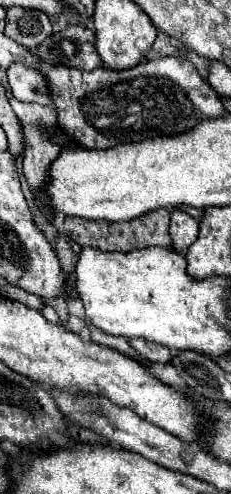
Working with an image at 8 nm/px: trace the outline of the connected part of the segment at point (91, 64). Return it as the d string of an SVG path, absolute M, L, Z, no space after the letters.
M70 25L64 31L52 33L40 47L34 49L52 63L68 63L68 67L84 67L92 71L102 65L96 53L96 35L84 25Z

